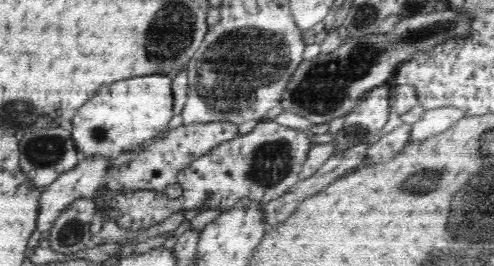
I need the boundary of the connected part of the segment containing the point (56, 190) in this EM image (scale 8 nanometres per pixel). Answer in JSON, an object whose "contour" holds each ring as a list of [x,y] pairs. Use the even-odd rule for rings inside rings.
{"contour":[[[83,158],[72,169],[63,172],[53,183],[42,188],[37,216],[38,232],[50,230],[55,220],[74,200],[93,198],[106,172],[110,172],[110,158]]]}

